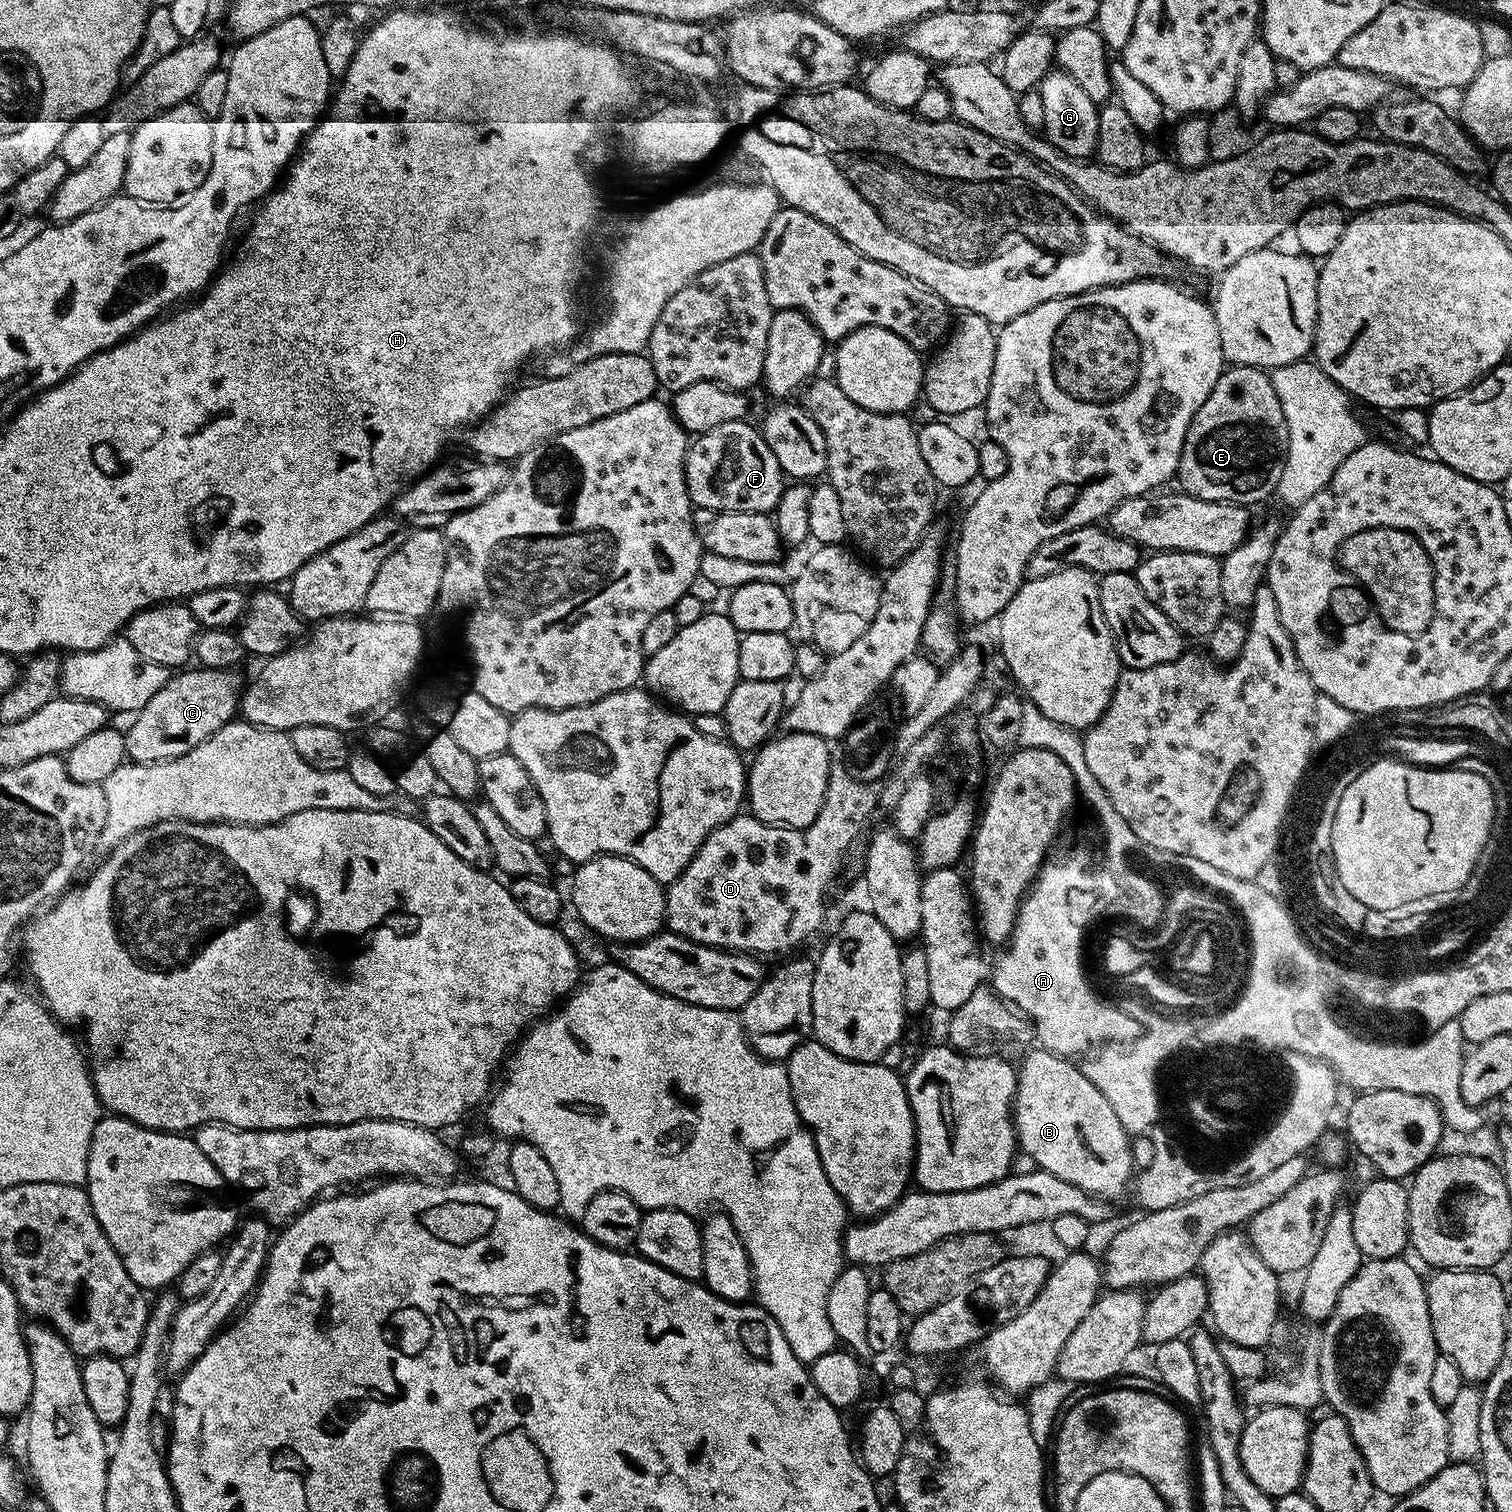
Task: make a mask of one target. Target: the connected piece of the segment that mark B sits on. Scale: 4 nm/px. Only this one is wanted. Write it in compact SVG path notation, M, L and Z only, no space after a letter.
M1035 1051L1018 1064L1014 1123L1019 1147L1034 1158L1037 1169L1054 1174L1062 1178L1062 1182L1070 1182L1091 1196L1116 1202L1134 1176L1129 1133L1124 1131L1122 1122L1118 1122L1118 1114L1114 1114L1110 1102L1106 1102L1102 1090L1098 1090L1079 1067L1075 1068L1071 1059L1055 1056L1052 1052Z

